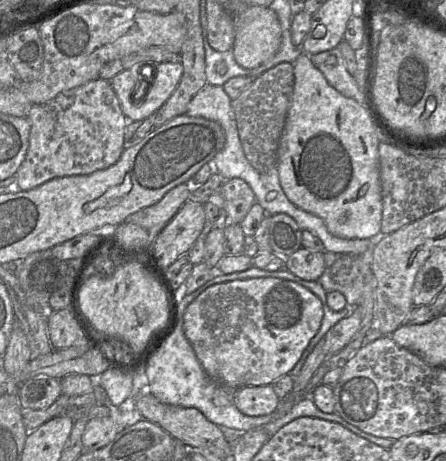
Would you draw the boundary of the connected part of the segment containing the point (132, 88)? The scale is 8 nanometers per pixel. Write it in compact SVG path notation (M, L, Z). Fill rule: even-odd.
M145 61L116 74L110 83L130 122L142 122L156 113L170 98L183 74L181 62Z

